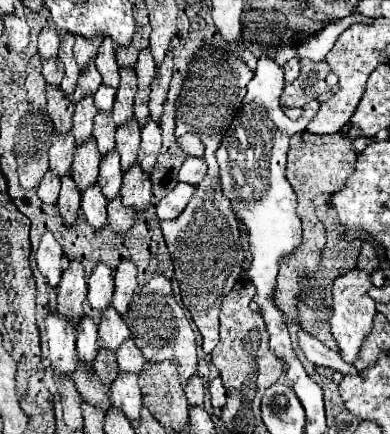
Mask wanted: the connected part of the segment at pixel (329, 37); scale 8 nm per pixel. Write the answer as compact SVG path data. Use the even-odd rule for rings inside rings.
M348 16L348 18L342 18L340 22L334 22L334 24L328 24L324 30L320 30L318 34L310 36L308 40L304 40L300 46L298 46L298 56L300 58L310 58L314 62L322 62L326 58L326 54L332 50L334 42L338 40L338 36L352 24L365 23L372 24L373 18L360 18L360 16Z

